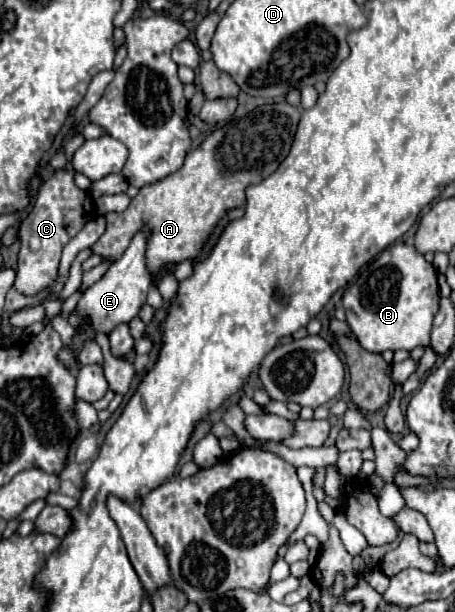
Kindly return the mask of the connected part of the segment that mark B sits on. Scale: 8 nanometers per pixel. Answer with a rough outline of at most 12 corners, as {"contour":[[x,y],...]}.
{"contour":[[395,243],[347,287],[371,353],[429,347],[437,271]]}

